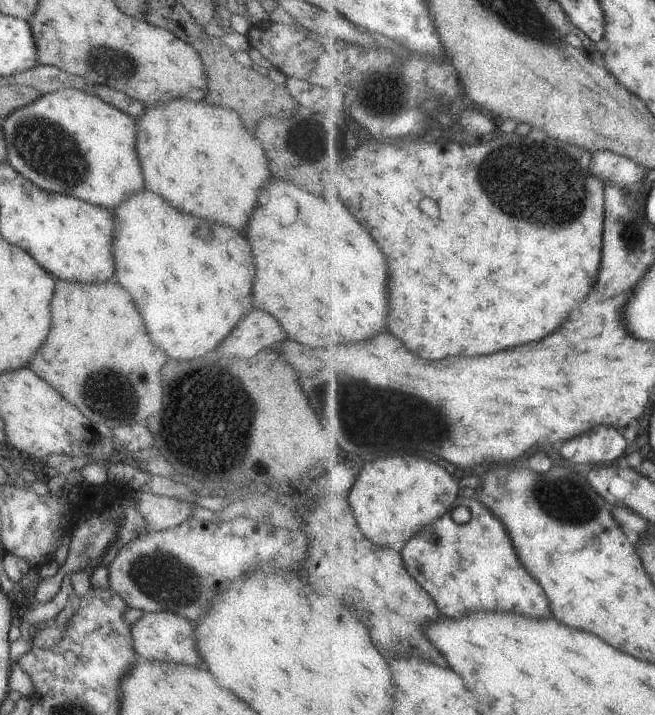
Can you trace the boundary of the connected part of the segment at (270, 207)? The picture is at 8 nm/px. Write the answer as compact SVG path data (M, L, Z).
M270 178L260 190L256 210L250 216L248 240L256 264L254 306L270 312L292 340L314 348L322 348L324 344L350 344L372 338L388 326L388 258L340 196L318 198L292 182Z

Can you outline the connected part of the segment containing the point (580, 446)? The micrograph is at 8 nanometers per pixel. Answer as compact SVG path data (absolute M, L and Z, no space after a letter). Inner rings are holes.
M596 426L592 432L586 432L570 442L566 442L566 446L562 448L562 454L564 458L572 460L574 464L606 464L606 462L622 462L622 454L626 452L628 448L628 438L624 436L624 432L616 426Z

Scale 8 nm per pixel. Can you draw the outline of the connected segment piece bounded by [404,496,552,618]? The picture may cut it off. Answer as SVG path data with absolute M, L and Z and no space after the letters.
M460 498L455 506L465 505L472 512L472 519L469 523L458 524L452 518L452 510L448 511L442 520L435 520L436 524L430 524L428 528L423 528L408 544L404 544L404 558L408 560L408 568L412 568L412 576L420 580L436 596L436 602L440 604L440 610L454 618L454 616L464 616L472 610L508 610L508 612L520 612L528 616L544 616L552 618L552 606L546 590L542 584L522 566L522 560L518 556L518 550L514 546L514 540L504 526L504 521L480 498Z

